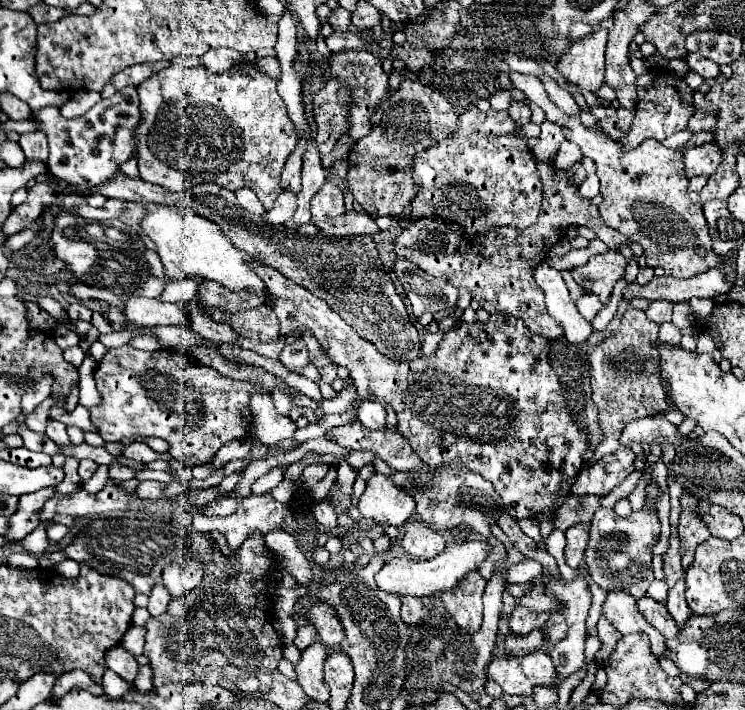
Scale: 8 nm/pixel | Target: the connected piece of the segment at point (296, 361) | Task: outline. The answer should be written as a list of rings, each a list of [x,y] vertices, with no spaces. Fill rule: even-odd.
[[[296,340],[292,344],[288,344],[282,354],[280,354],[280,362],[288,368],[288,370],[302,370],[310,360],[308,360],[308,350],[304,340]]]

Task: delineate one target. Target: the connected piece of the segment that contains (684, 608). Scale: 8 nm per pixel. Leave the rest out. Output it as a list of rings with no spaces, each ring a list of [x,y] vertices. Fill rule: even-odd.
[[[680,578],[670,590],[668,590],[668,598],[666,598],[666,608],[670,612],[670,616],[676,620],[676,624],[684,624],[688,616],[692,616],[686,598],[684,598],[684,580]]]

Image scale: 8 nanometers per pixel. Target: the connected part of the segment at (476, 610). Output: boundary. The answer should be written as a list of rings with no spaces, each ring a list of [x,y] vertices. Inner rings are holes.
[[[478,570],[466,574],[454,590],[440,592],[438,598],[446,612],[454,618],[454,622],[466,632],[480,630],[482,624],[482,594],[486,588],[486,580]]]

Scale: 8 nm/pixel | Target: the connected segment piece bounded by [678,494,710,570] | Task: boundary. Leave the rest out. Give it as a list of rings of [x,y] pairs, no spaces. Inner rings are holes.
[[[682,494],[680,498],[682,514],[680,514],[680,554],[682,554],[682,568],[686,570],[690,562],[694,560],[694,550],[698,544],[708,540],[710,530],[696,518],[696,506],[700,504],[698,498],[692,498],[692,494]]]

